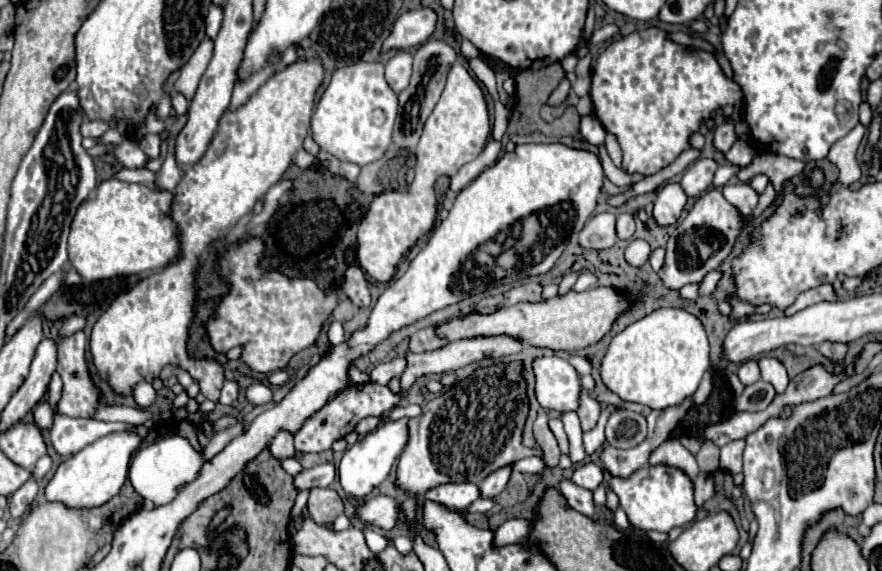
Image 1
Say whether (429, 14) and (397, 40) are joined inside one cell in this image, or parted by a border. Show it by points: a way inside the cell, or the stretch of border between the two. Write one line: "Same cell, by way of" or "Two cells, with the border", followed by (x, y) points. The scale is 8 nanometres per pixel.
Same cell, by way of (422, 31)

